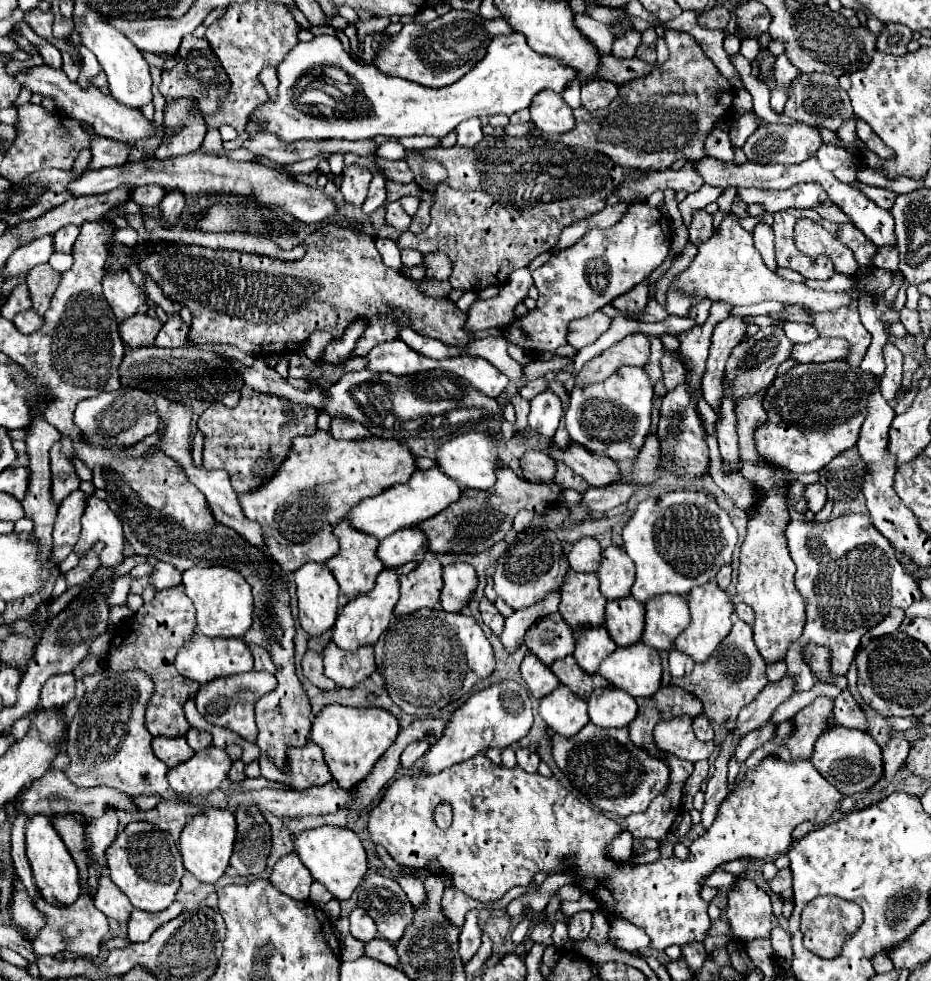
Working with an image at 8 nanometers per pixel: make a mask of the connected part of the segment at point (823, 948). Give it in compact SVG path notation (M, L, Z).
M818 896L802 912L804 946L820 958L836 958L842 950L842 942L852 936L862 924L862 910L858 904L842 900L838 896Z

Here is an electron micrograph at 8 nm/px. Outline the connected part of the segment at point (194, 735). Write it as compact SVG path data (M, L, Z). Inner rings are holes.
M190 728L188 734L186 734L186 740L188 744L198 752L198 750L204 750L212 744L212 736L208 732L202 732L202 730L196 730L196 728Z

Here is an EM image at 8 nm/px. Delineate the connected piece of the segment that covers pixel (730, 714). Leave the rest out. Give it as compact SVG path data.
M734 620L734 626L726 640L716 648L716 652L710 656L708 662L696 664L692 674L686 678L672 678L674 686L680 686L692 694L696 694L704 704L704 714L710 722L724 726L726 730L736 726L738 712L750 704L768 684L766 682L766 664L764 658L758 654L754 640L752 640L752 628L742 622Z

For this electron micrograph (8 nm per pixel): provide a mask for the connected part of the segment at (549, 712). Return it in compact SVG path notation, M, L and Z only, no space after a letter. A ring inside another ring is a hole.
M562 684L540 700L538 714L556 734L566 738L578 734L590 722L586 712L586 700L578 698L568 686Z

